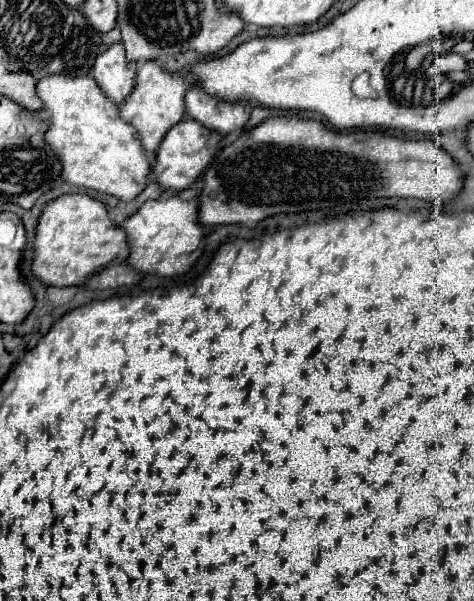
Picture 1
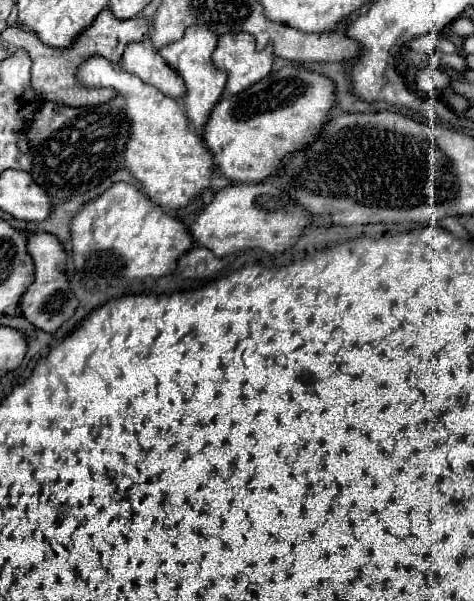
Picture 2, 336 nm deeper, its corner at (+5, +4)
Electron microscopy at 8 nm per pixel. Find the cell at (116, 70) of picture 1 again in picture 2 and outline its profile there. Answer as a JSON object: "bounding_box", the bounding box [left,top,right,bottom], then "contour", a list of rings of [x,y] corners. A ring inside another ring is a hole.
{"bounding_box":[121,42,185,98],"contour":[[[139,42],[139,44],[129,44],[121,68],[125,72],[131,72],[139,76],[143,82],[159,88],[163,94],[179,98],[185,96],[185,84],[181,84],[181,78],[177,78],[177,72],[157,56],[157,50],[149,42]]]}

